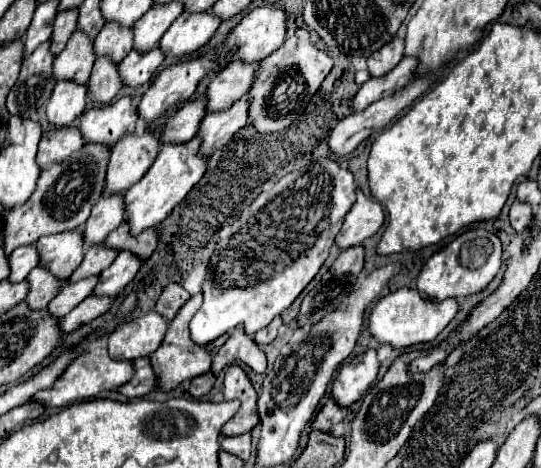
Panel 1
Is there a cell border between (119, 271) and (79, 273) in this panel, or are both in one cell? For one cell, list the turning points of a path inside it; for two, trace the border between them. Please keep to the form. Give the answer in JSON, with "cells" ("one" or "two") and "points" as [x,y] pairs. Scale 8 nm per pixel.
{"cells":"two","points":[[99,277],[100,274],[102,274],[102,272],[104,272],[106,268],[109,268],[112,265],[112,262],[116,259],[117,253]]}

